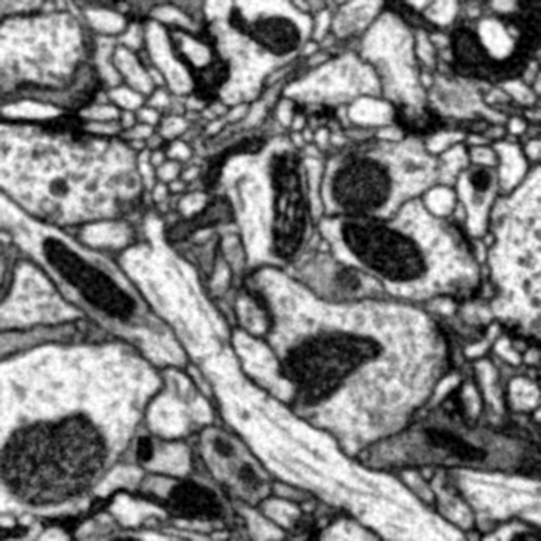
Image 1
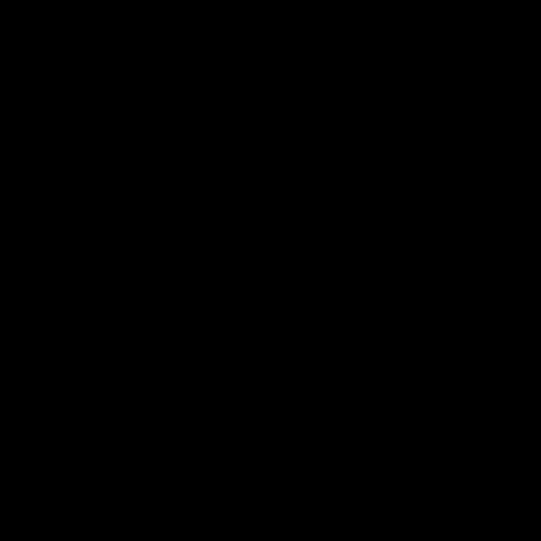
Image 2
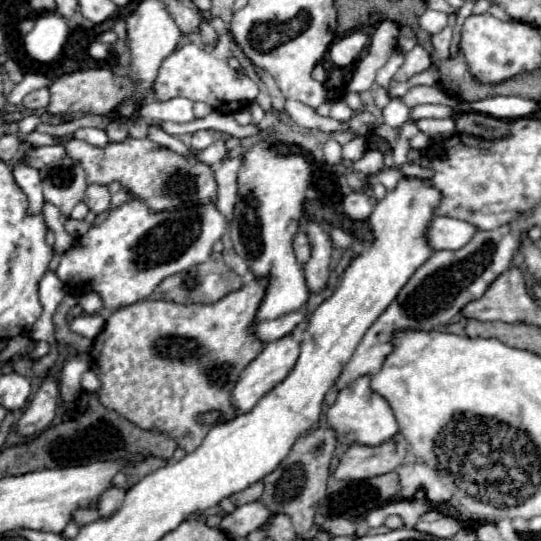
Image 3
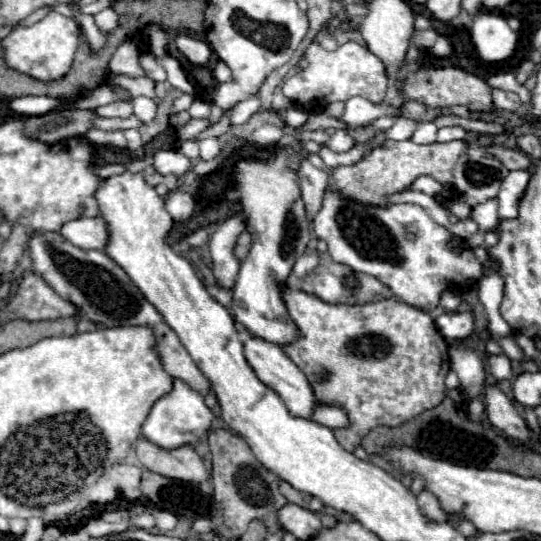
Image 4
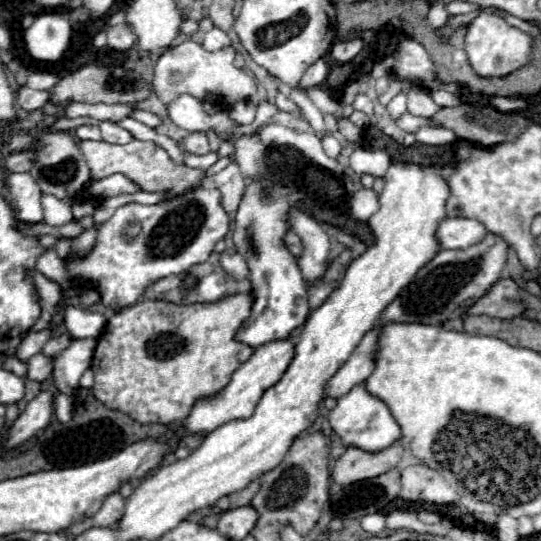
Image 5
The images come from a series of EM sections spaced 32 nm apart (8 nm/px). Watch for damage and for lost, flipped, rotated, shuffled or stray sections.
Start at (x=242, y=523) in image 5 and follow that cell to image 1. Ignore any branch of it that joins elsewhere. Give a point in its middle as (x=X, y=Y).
(x=285, y=514)

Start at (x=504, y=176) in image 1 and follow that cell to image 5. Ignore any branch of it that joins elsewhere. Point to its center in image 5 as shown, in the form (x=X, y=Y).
(x=21, y=189)

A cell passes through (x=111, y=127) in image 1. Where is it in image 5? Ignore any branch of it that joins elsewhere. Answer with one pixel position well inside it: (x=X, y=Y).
(x=409, y=123)

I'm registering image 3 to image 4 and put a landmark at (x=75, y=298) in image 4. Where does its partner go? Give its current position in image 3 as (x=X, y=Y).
(x=465, y=298)

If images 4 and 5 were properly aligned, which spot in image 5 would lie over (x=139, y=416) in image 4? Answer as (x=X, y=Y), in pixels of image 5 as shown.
(x=401, y=416)

